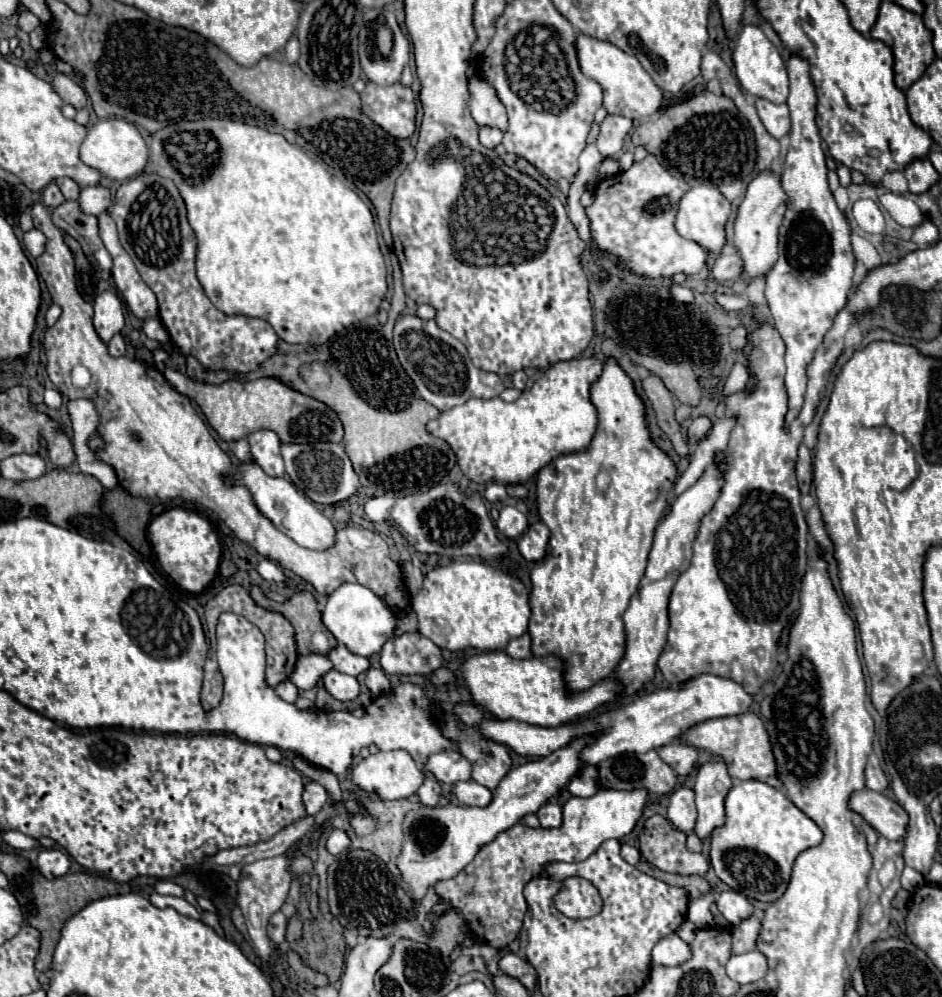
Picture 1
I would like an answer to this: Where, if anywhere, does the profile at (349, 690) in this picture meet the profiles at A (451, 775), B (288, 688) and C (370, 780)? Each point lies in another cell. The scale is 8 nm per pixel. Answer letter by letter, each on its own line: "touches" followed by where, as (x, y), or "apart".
A: apart
B: apart
C: apart

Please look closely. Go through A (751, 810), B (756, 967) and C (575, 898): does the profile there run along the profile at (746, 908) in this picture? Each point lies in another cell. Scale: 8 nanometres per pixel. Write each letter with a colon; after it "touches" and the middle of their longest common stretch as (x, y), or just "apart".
A: touches (742, 894)
B: apart
C: apart

